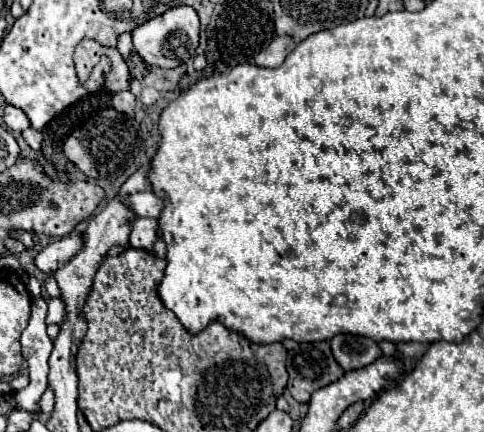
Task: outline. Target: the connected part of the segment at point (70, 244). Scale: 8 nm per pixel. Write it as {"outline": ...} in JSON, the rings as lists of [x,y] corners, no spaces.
{"outline":[[[64,236],[52,244],[48,244],[46,248],[42,248],[36,258],[34,264],[38,270],[42,272],[54,272],[60,266],[64,266],[78,250],[82,248],[82,236]]]}

